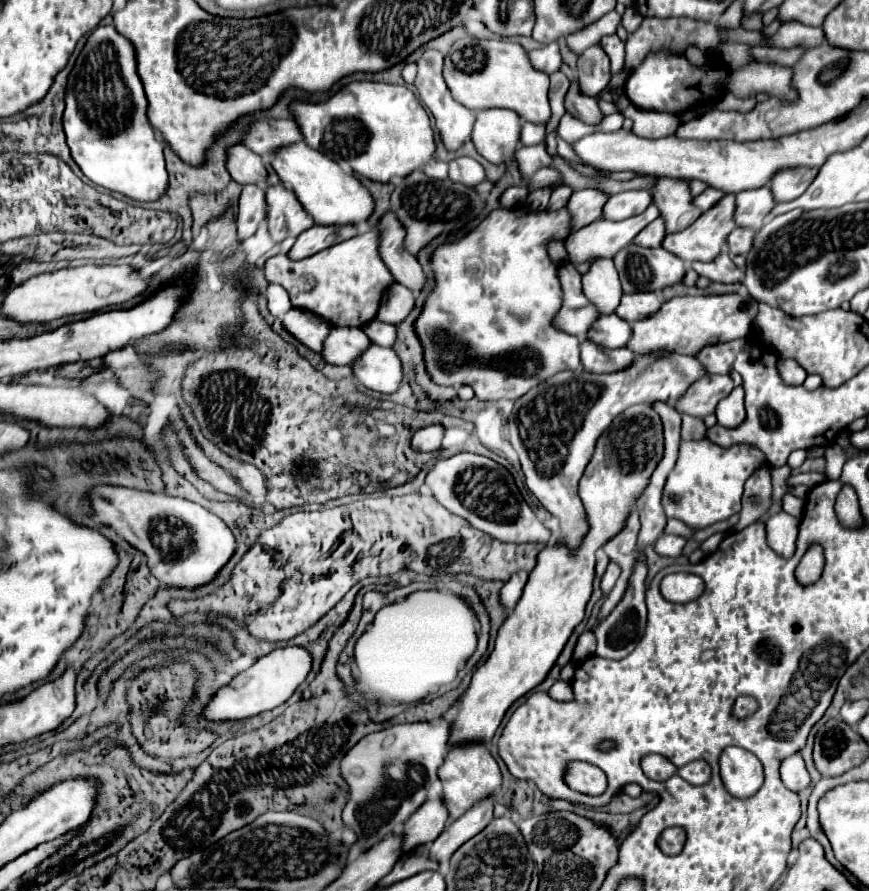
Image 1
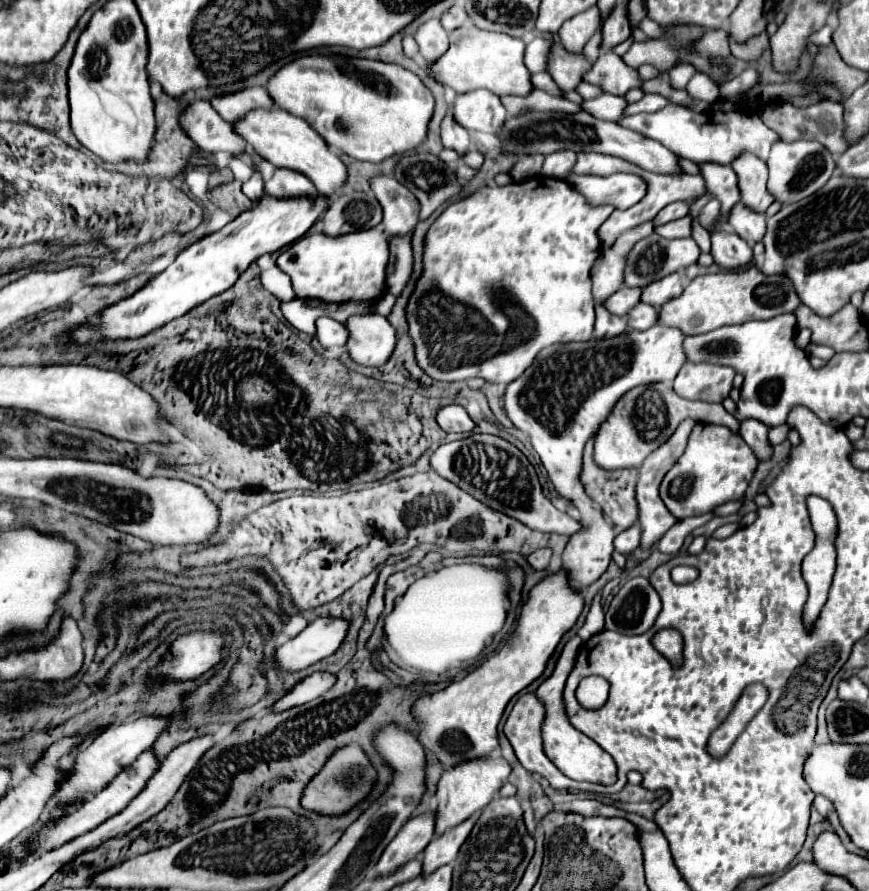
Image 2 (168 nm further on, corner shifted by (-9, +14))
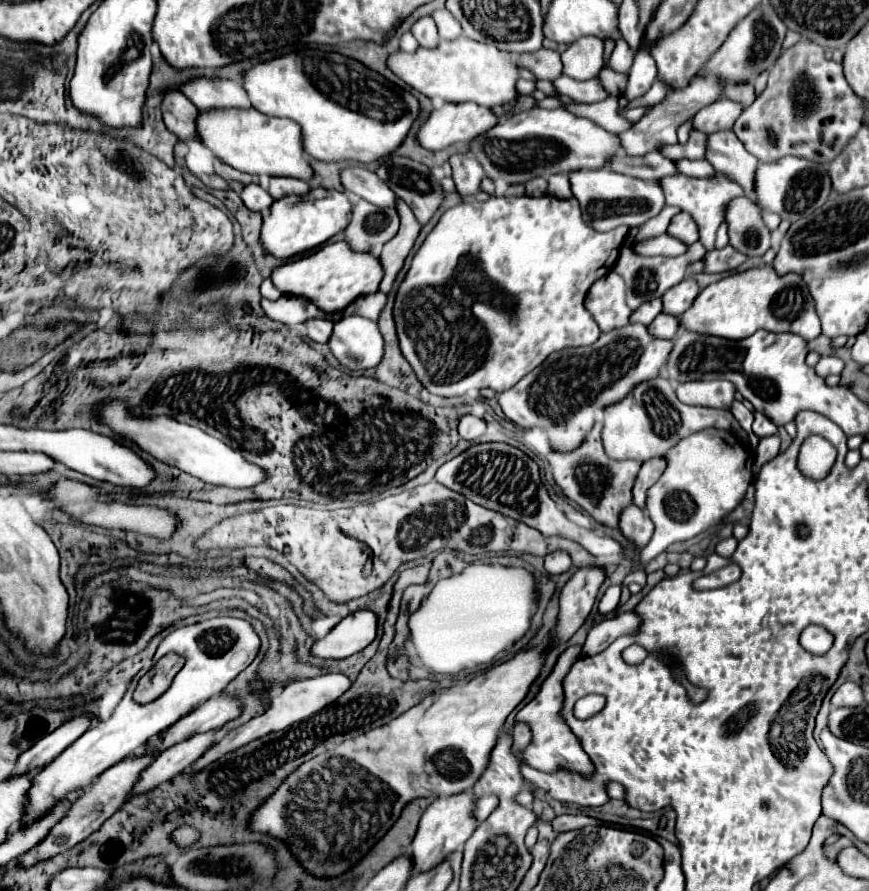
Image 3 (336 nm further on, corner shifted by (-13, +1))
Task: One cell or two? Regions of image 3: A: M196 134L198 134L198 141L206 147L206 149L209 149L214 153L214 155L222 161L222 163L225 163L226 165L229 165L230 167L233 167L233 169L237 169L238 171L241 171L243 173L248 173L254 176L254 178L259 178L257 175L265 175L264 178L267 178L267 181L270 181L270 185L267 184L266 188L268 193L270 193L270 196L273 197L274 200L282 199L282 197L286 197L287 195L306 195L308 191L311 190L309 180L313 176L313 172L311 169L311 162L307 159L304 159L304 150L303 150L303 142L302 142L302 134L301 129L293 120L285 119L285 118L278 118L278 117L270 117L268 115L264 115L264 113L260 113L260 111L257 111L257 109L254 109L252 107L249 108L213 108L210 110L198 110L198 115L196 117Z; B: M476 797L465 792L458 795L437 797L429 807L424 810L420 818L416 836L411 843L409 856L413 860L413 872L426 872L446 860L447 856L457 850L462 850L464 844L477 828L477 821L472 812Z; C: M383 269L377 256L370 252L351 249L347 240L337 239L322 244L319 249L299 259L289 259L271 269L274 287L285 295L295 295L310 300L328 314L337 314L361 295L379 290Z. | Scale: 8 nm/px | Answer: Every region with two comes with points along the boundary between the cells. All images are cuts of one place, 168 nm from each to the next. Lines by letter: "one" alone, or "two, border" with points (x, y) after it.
A: two, border (266, 177), (269, 175), (294, 176), (308, 182)
B: one
C: one

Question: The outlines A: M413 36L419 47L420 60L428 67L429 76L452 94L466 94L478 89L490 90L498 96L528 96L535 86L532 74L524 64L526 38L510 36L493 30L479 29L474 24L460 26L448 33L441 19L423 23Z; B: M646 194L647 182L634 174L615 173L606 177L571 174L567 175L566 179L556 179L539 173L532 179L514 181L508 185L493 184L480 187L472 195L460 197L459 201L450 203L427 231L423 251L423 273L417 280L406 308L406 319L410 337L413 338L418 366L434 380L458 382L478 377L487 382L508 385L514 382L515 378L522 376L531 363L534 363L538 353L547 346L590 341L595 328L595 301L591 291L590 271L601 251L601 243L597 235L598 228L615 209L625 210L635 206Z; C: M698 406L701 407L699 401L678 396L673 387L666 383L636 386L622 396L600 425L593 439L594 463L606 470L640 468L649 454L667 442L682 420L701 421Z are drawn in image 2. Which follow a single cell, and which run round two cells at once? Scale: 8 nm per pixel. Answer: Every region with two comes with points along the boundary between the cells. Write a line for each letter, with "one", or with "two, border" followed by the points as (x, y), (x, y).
A: two, border (449, 33), (447, 49), (428, 68)
B: two, border (566, 179), (591, 204), (609, 203), (615, 208)
C: one

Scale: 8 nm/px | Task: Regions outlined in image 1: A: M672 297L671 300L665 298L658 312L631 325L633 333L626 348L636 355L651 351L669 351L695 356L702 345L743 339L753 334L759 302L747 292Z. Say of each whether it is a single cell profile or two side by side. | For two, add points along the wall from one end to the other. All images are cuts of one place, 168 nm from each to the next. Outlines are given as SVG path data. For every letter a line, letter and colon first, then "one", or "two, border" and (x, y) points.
A: one

